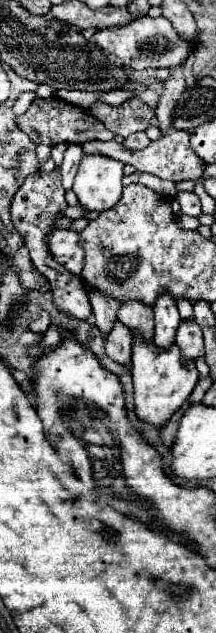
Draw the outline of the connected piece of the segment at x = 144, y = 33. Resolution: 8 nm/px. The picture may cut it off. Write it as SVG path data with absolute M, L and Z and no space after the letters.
M138 17L136 21L124 25L124 27L108 27L108 29L102 29L102 31L96 31L94 33L94 41L96 45L106 51L106 53L112 53L120 59L122 65L130 67L130 69L162 69L162 67L176 67L178 63L186 61L196 45L194 43L186 43L186 39L182 39L182 35L178 35L178 31L174 31L172 23L164 17Z

